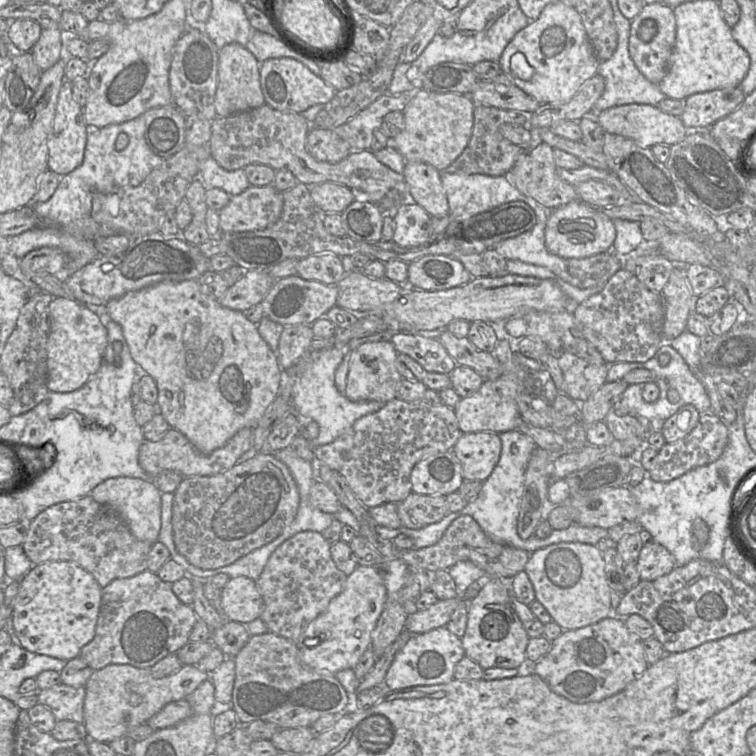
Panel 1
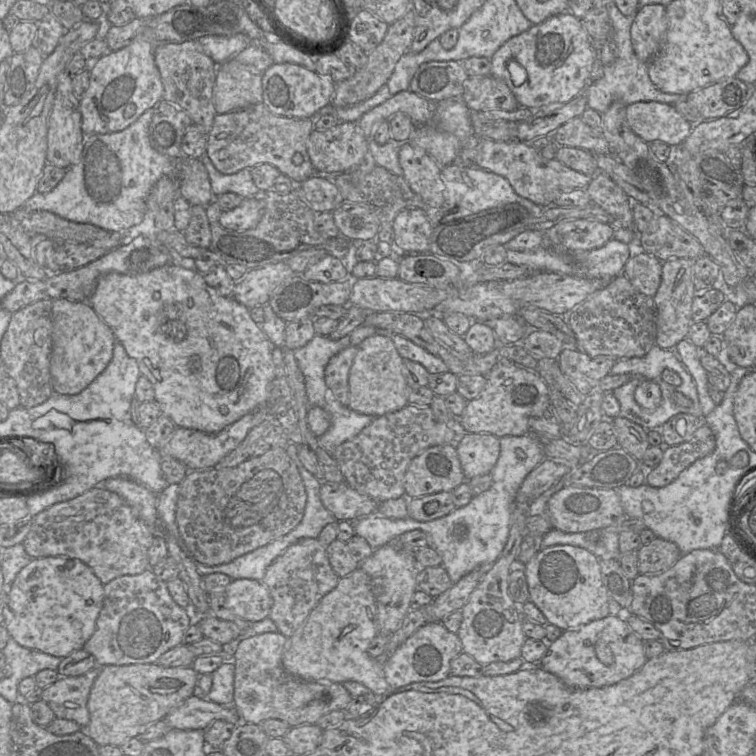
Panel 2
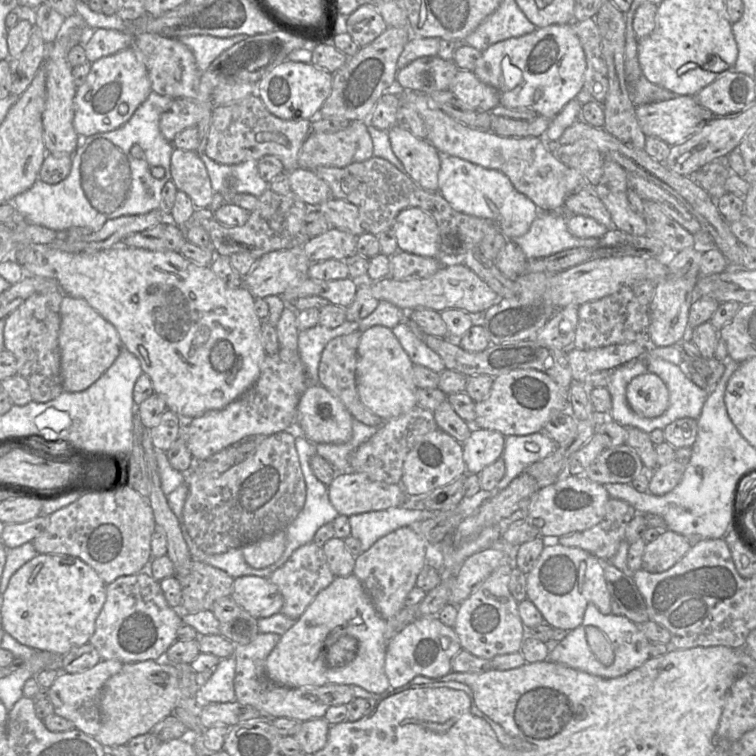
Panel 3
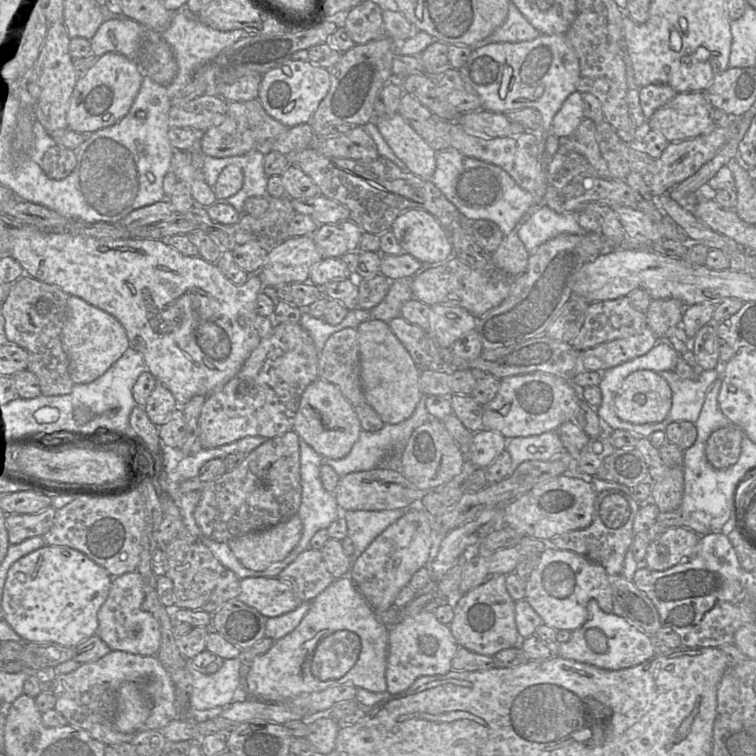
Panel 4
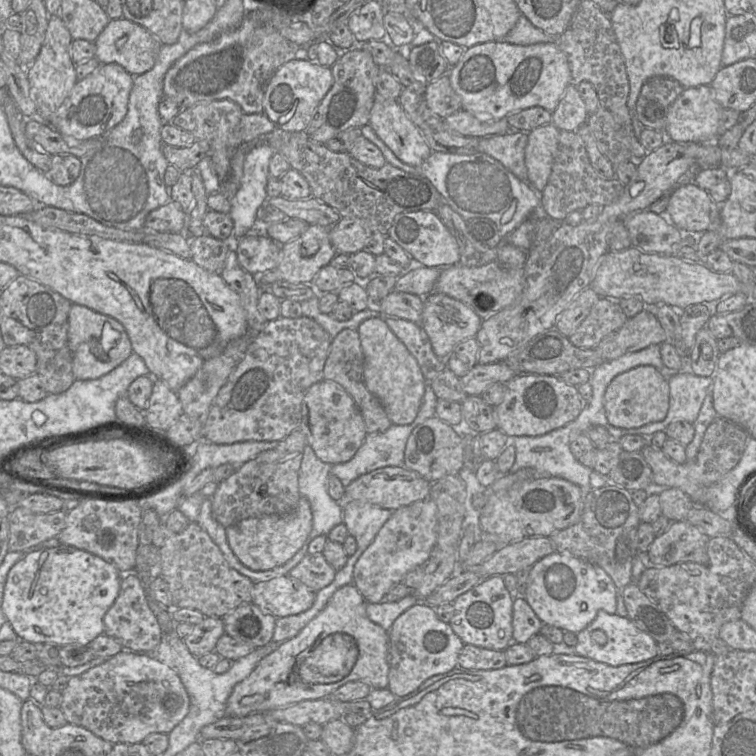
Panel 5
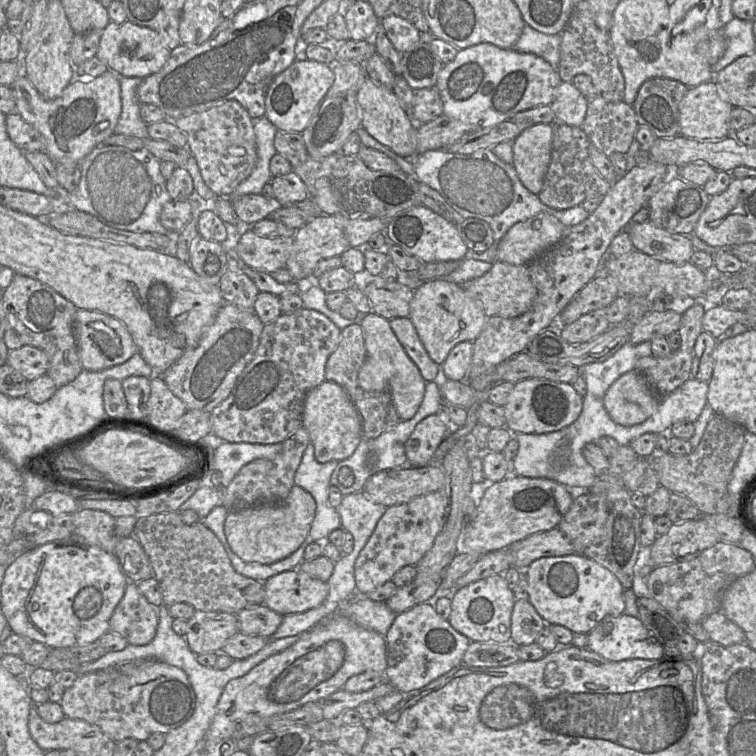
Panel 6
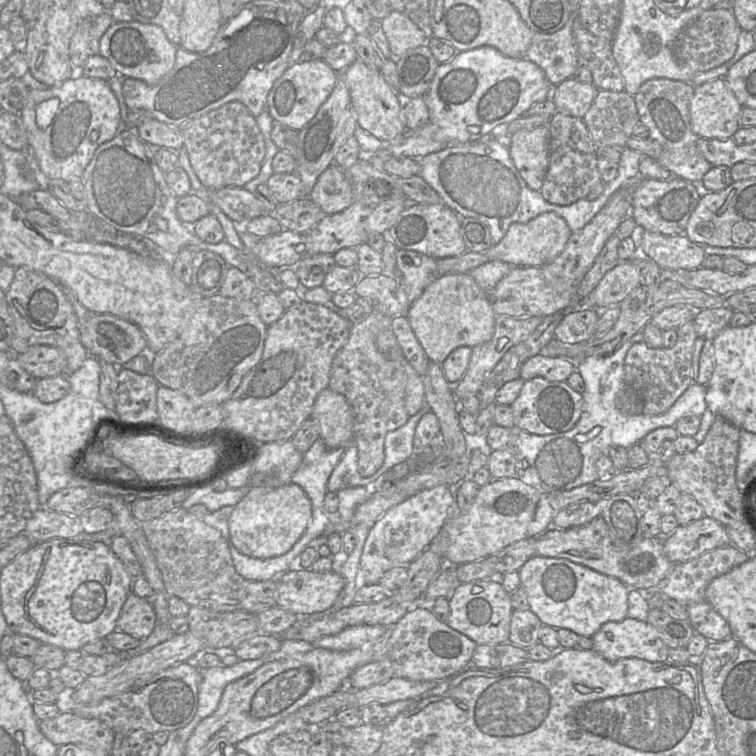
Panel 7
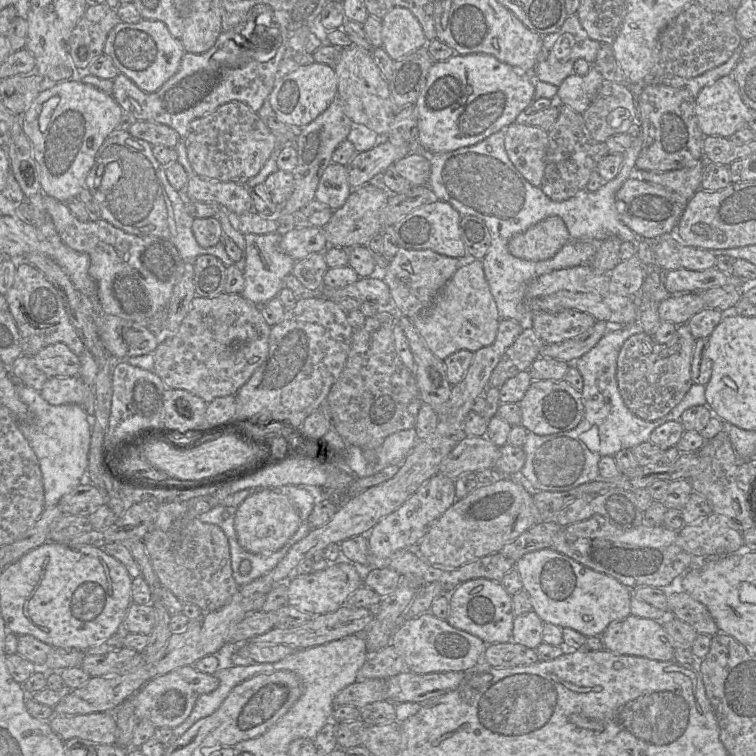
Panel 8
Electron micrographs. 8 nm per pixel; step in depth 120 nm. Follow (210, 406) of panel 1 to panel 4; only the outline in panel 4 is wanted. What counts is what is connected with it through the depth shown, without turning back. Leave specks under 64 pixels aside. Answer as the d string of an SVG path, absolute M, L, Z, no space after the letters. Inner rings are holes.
M33 225L16 226L12 230L10 257L15 259L29 275L39 281L61 288L69 296L76 296L115 317L124 327L130 347L141 353L147 370L154 376L158 383L163 384L173 394L179 407L183 407L191 398L198 395L208 396L223 384L228 382L240 371L251 352L259 345L261 339L254 328L257 316L257 297L263 289L258 274L249 276L244 285L237 286L232 283L215 263L210 263L198 257L189 257L181 254L162 240L153 239L112 239L94 238L42 231Z

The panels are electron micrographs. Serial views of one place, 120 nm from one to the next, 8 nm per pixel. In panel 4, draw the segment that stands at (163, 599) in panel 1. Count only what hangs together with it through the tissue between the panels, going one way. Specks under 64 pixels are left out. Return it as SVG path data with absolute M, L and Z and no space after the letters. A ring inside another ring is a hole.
M137 571L113 577L108 597L98 611L96 632L111 651L123 651L142 656L156 656L159 652L160 626L150 613L142 609L143 600L143 582Z

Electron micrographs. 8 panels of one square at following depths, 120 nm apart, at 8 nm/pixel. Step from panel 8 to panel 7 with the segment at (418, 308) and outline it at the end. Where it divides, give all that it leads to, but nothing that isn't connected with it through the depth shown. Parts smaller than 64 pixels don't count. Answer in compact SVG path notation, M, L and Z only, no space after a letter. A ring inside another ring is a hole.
M398 248L396 262L396 268L403 274L402 288L411 305L421 296L425 288L439 277L437 259Z

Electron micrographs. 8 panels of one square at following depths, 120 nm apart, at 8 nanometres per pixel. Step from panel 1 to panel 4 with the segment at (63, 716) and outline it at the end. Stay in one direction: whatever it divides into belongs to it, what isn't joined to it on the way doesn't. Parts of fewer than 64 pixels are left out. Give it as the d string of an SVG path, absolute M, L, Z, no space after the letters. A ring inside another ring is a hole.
M110 651L95 662L82 664L71 673L56 676L54 710L72 725L87 731L94 739L106 746L130 743L134 734L117 730L115 716L117 692L125 682L137 684L152 703L151 713L142 730L160 730L170 721L181 719L177 709L175 685L156 656L142 656L123 651Z

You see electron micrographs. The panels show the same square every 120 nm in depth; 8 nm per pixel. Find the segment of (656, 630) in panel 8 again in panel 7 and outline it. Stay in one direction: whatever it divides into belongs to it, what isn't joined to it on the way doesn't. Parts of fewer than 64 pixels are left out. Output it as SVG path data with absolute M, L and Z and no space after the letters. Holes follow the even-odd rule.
M626 617L619 622L609 621L592 636L593 650L609 661L622 658L639 658L650 662L669 660L669 647L659 638L656 630L647 622Z

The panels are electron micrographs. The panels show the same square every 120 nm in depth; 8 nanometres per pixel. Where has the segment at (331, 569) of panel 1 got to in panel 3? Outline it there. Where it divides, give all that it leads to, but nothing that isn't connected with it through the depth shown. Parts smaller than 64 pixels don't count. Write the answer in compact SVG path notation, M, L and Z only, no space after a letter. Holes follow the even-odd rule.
M313 542L296 549L286 563L278 568L269 577L283 596L281 613L291 619L297 620L315 599L317 594L327 588L335 579L331 572L323 548Z

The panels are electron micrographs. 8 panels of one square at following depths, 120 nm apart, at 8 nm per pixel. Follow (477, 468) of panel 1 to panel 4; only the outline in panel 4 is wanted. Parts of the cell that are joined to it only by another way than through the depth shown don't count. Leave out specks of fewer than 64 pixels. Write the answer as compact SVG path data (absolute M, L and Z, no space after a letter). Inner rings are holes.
M493 430L475 432L471 441L470 459L477 468L487 468L505 449L507 439Z

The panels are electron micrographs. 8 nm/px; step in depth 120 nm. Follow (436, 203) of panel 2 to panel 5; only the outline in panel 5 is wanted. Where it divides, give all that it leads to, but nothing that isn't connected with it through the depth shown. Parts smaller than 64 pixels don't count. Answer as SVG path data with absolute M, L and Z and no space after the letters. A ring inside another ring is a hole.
M375 94L368 124L378 138L405 164L419 168L432 153L398 100L379 98Z

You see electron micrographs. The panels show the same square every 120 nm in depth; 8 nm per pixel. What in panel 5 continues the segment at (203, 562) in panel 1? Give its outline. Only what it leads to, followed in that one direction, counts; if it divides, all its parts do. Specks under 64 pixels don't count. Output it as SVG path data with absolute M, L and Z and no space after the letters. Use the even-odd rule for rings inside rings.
M295 429L275 448L261 452L218 483L210 498L213 518L226 528L246 518L287 515L294 511L300 498L298 472L306 445L303 432Z

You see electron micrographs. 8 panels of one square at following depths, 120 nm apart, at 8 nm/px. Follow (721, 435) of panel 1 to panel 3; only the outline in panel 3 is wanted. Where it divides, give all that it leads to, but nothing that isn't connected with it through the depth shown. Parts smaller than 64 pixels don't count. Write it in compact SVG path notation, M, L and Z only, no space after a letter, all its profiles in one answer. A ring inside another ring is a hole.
M678 448L674 458L666 465L658 466L649 481L649 492L662 496L672 491L681 481L690 462L692 448Z

